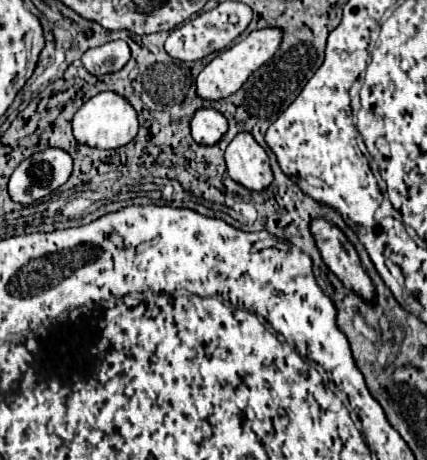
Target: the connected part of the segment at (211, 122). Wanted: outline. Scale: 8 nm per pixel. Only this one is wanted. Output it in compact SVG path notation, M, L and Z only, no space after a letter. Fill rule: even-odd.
M199 108L191 118L191 132L197 144L215 144L227 132L227 120L213 108Z

